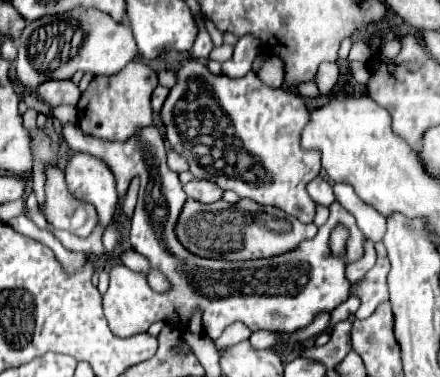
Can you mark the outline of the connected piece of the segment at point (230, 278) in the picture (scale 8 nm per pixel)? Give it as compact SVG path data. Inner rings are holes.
M68 123L62 129L68 145L74 151L90 153L108 163L116 175L116 187L120 199L124 197L132 177L140 178L138 205L132 219L130 243L132 249L144 255L152 271L166 275L170 289L156 293L148 287L146 273L136 273L124 265L112 265L110 285L104 293L104 315L110 323L110 331L118 337L130 337L146 331L156 321L166 321L174 327L186 325L196 311L202 315L204 333L216 341L222 331L234 321L244 323L250 331L272 331L278 335L276 349L286 347L284 335L292 335L308 327L316 311L332 311L350 297L350 281L346 279L346 263L358 261L362 257L364 235L356 225L352 213L348 213L338 201L330 205L328 221L318 229L316 237L304 241L294 253L284 253L272 259L256 261L222 261L204 259L190 253L176 237L176 223L186 203L186 193L178 181L178 173L170 171L166 165L166 147L160 131L150 125L124 143L98 141L78 129L78 123ZM344 223L350 229L350 239L346 245L346 257L338 259L328 249L328 235L334 225Z

